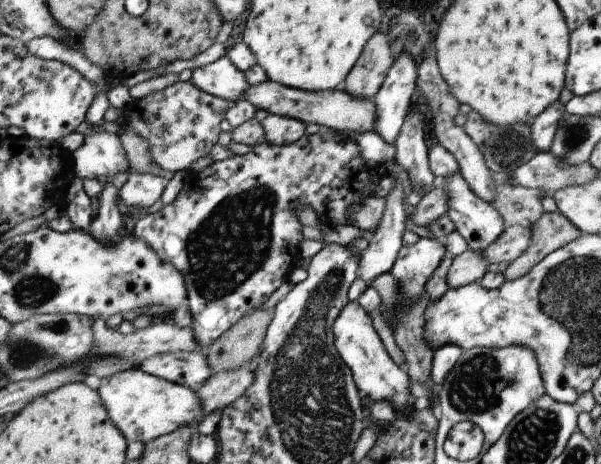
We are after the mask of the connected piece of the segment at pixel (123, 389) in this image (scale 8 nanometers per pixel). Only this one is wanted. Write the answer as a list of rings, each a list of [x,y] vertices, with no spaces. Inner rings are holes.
[[[135,368],[105,377],[97,389],[111,422],[125,435],[128,443],[138,441],[147,445],[184,426],[195,428],[204,418],[204,407],[196,391],[141,369]]]

